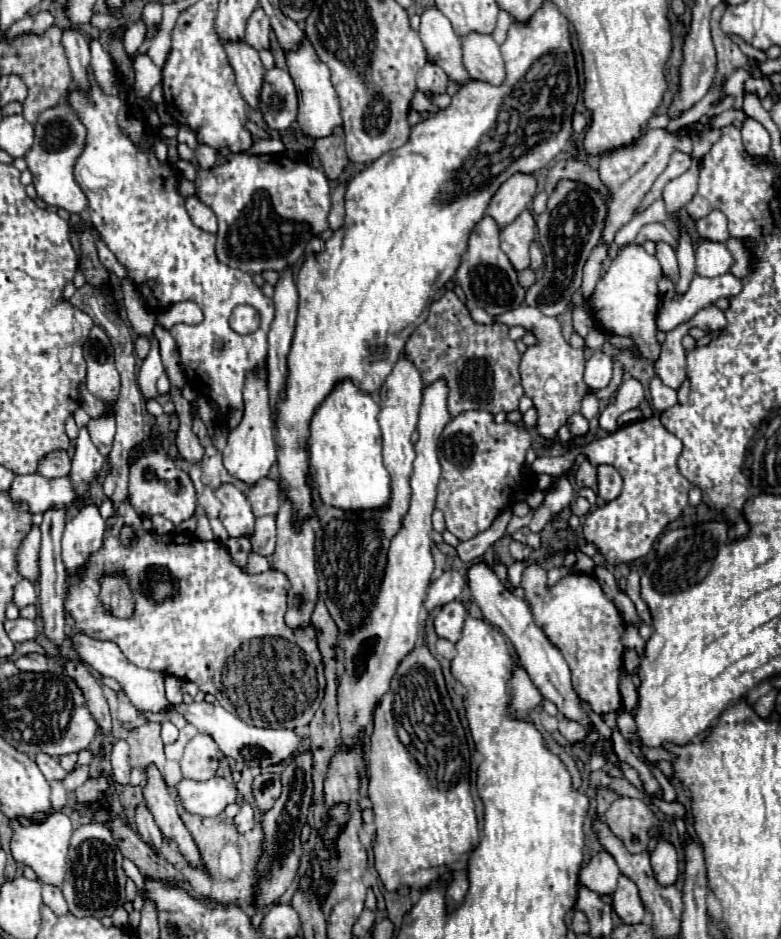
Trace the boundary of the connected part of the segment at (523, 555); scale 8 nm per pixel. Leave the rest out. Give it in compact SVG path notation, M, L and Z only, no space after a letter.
M512 540L511 542L516 542L516 545L512 543L511 547L511 554L513 557L516 557L516 561L526 560L530 556L531 549L529 546L516 540Z

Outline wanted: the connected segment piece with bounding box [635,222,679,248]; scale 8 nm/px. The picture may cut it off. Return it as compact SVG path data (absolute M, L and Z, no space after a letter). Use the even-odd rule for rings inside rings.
M645 224L641 230L639 230L639 234L637 234L637 238L635 238L635 242L637 244L643 244L645 240L653 240L653 242L667 242L667 244L671 244L673 248L677 248L679 246L679 242L677 242L677 238L675 238L675 234L673 232L669 232L663 224Z

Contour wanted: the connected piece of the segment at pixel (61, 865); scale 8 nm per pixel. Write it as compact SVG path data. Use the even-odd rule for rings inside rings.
M53 812L47 818L47 822L31 824L31 826L23 826L17 820L11 820L11 830L13 830L13 836L11 836L13 858L25 866L31 866L41 882L61 886L65 880L65 858L69 850L69 840L73 834L69 816L63 812Z

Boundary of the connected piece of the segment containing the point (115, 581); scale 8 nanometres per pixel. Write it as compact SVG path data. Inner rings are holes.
M123 572L105 574L101 578L101 602L109 608L115 616L127 618L133 614L133 596Z

